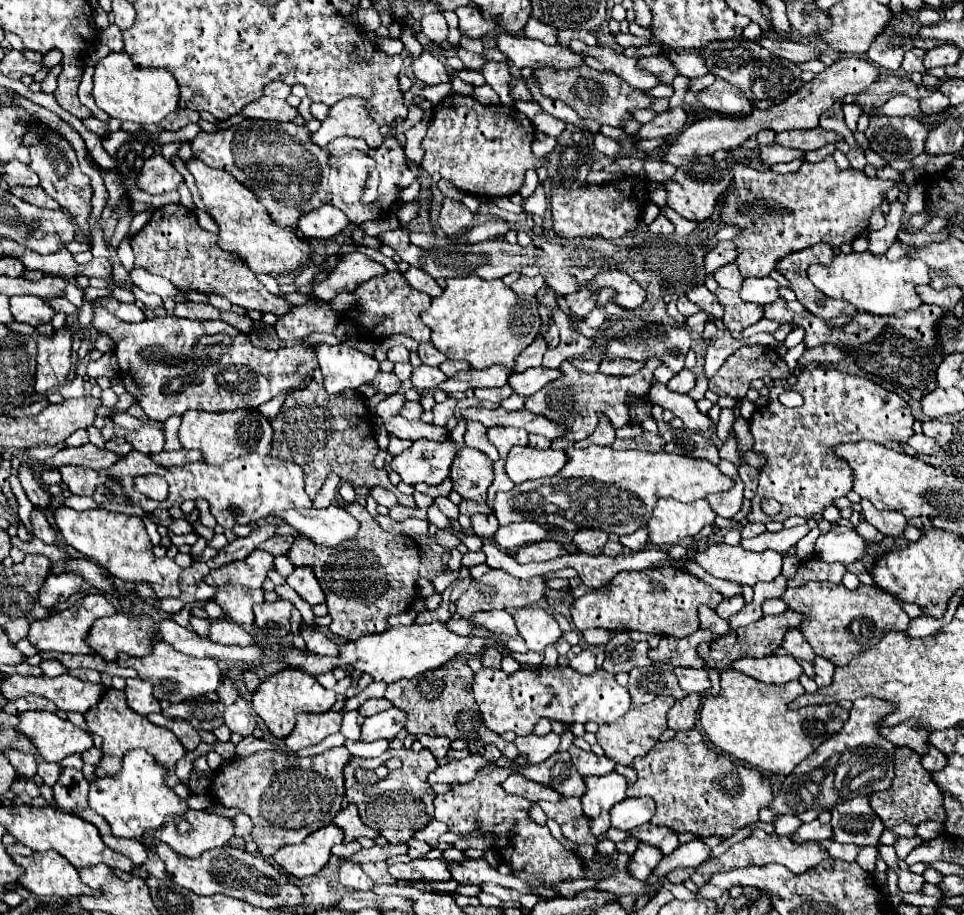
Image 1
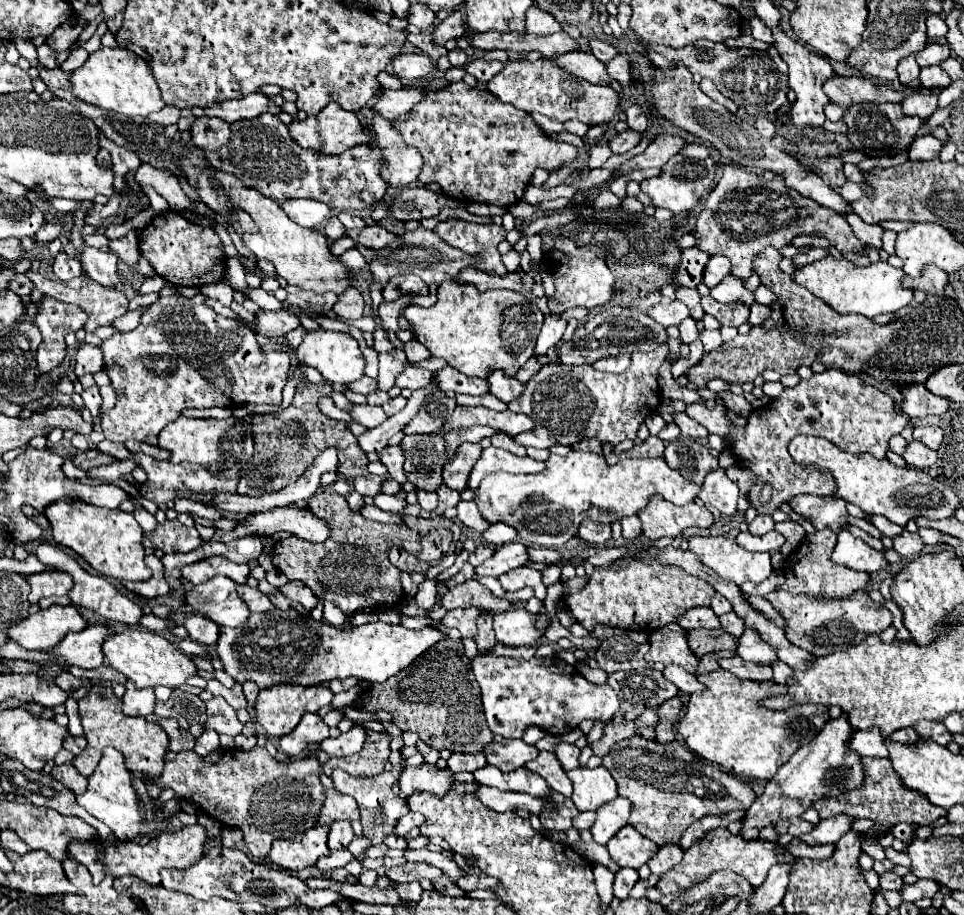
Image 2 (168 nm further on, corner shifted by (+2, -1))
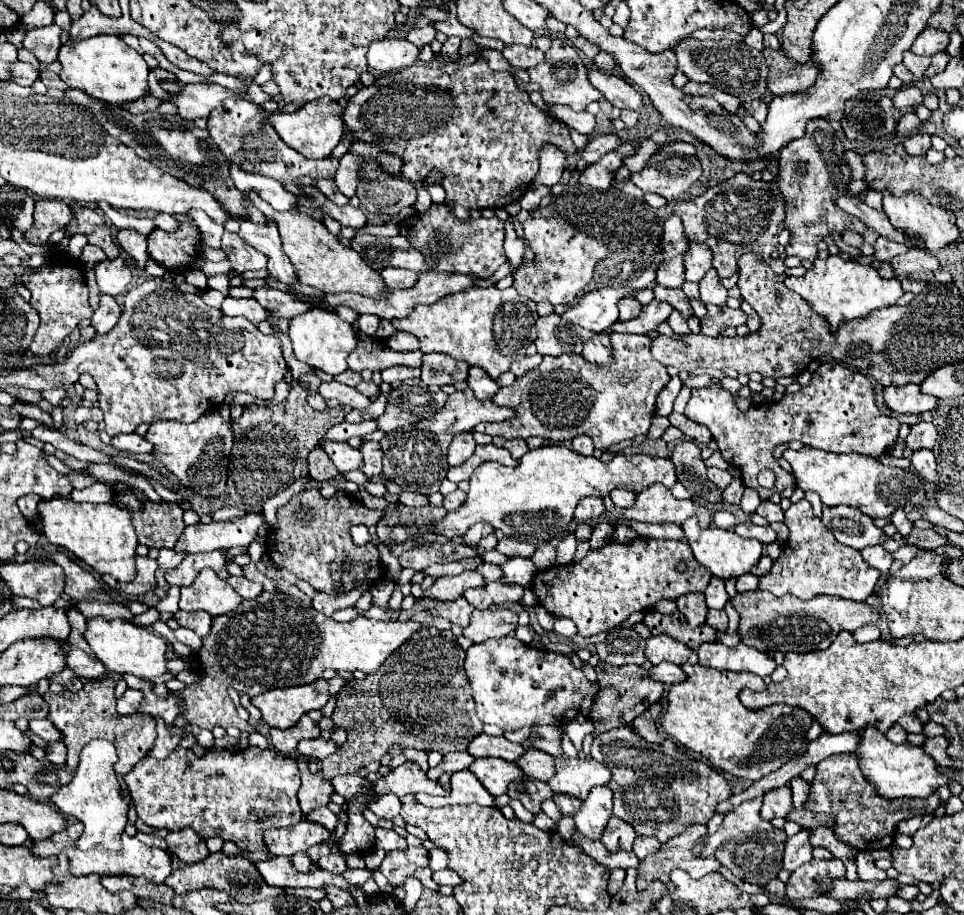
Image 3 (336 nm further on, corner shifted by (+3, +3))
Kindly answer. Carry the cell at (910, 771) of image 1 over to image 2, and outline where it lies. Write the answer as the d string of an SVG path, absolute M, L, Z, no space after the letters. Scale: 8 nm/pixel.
M864 758L862 764L866 766L866 782L858 790L852 790L850 794L842 794L830 800L818 800L814 808L818 810L820 818L830 818L838 812L858 818L870 818L872 822L876 822L874 826L876 836L882 834L882 830L888 830L900 822L922 824L922 826L928 826L932 822L934 804L930 804L930 800L926 800L924 794L904 786L902 778L898 778L898 774L894 772L890 758Z

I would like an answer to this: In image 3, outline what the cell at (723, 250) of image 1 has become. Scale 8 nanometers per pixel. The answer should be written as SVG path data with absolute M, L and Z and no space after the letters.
M671 258L667 262L663 262L657 270L657 278L655 282L659 286L665 286L665 288L681 288L681 284L685 282L685 274L681 270L681 258Z

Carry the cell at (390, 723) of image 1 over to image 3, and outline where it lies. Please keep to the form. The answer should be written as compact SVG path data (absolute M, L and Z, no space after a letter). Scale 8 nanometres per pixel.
M315 738L315 740L301 740L297 746L299 754L303 754L305 758L313 758L313 760L325 760L327 756L331 756L337 746L331 740L323 740L323 738Z

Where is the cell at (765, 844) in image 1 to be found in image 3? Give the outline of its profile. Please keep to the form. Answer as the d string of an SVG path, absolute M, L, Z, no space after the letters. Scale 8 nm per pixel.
M693 824L673 840L667 840L655 854L652 854L640 861L637 868L637 874L641 873L642 877L646 876L646 888L651 885L653 879L658 878L658 874L669 874L675 868L685 870L691 878L701 878L707 872L717 870L721 864L713 858L701 858L691 852L695 842L701 838L701 834L707 832L707 826Z

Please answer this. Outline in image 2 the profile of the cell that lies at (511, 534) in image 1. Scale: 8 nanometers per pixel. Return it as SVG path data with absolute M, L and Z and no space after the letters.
M496 522L492 524L486 534L482 536L488 544L492 546L502 546L502 544L508 544L508 542L514 542L518 538L518 530L508 526L508 524L502 524L502 522Z

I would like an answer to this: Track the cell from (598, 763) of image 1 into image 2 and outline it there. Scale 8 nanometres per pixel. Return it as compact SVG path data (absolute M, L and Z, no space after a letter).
M560 742L556 746L556 758L560 760L560 764L566 772L574 770L580 766L580 748L576 748L574 744L568 744L568 742Z

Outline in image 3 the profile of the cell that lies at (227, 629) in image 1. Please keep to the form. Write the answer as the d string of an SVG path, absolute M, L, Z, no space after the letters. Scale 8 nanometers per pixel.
M177 610L173 614L173 618L179 622L179 626L193 630L201 638L205 638L205 634L209 634L209 630L211 630L211 616L205 614L205 612L185 612L185 610Z

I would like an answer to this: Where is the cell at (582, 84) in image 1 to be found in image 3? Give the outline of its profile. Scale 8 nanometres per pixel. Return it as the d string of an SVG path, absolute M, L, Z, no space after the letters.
M553 38L553 44L551 44L549 52L545 54L545 60L541 64L537 64L535 68L531 68L529 76L531 76L531 82L537 82L541 86L541 94L547 104L567 104L573 110L585 110L585 106L589 102L603 98L591 86L589 78L587 78L587 66L579 58L577 50L561 38Z

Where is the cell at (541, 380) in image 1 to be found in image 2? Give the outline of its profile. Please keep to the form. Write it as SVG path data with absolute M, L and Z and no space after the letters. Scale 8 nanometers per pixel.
M494 370L488 376L488 382L490 382L490 392L496 398L500 398L502 402L516 400L524 392L524 388L526 388L526 382L520 382L516 378L510 378L510 376L502 374L502 370Z

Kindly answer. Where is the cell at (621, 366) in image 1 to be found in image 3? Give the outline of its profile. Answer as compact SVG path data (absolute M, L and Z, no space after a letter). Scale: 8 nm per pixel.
M595 334L583 344L583 358L587 362L609 364L611 362L611 342L609 334Z

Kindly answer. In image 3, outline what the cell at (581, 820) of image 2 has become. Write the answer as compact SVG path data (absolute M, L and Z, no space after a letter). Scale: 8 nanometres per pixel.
M553 794L553 802L557 804L557 808L563 814L569 814L569 816L573 816L573 810L577 810L577 806L581 806L581 800L573 798L569 794Z

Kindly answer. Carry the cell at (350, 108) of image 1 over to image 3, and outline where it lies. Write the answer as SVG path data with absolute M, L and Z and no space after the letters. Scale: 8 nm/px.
M317 98L317 100L307 102L305 106L301 106L299 110L291 114L271 114L269 124L275 128L279 138L289 148L297 150L305 158L317 160L317 158L327 158L333 152L333 148L339 144L345 132L345 124L341 124L341 110L343 108L337 102L327 104L327 98Z

